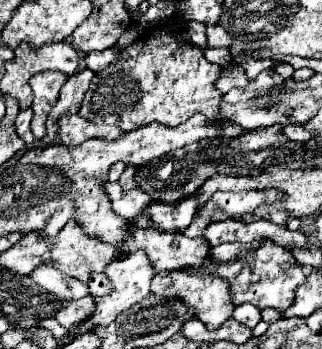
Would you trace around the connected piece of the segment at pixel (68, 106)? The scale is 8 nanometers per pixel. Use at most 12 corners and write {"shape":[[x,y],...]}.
{"shape":[[92,70],[74,74],[60,90],[48,114],[48,134],[42,144],[58,136],[58,120],[78,114],[90,86]]}

